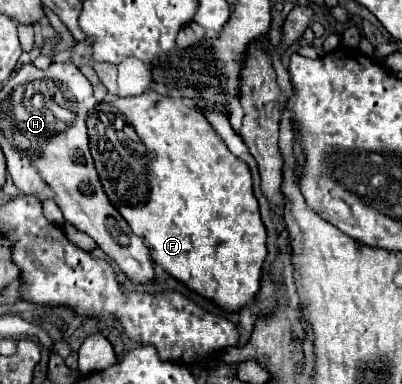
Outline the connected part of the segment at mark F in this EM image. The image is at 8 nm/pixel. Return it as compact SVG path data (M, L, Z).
M151 89L151 91L147 91L139 97L117 99L115 103L99 103L87 119L87 129L89 129L91 155L95 159L95 167L97 167L99 179L103 183L103 189L105 189L107 197L111 199L111 203L115 205L115 209L129 223L131 231L145 241L145 245L149 247L151 259L157 265L161 265L171 277L175 277L177 281L187 285L191 291L195 291L197 295L201 295L205 299L211 299L217 307L221 307L229 313L249 307L255 301L255 297L261 289L261 273L263 273L263 263L265 263L265 257L267 257L267 245L265 245L267 231L265 231L265 225L263 225L261 215L259 215L257 199L253 195L253 183L251 183L249 167L227 149L227 145L221 141L221 137L213 131L213 127L205 119L205 115L193 111L189 107L189 103L181 97L177 97L177 99L175 97L163 97L163 95L159 95Z

